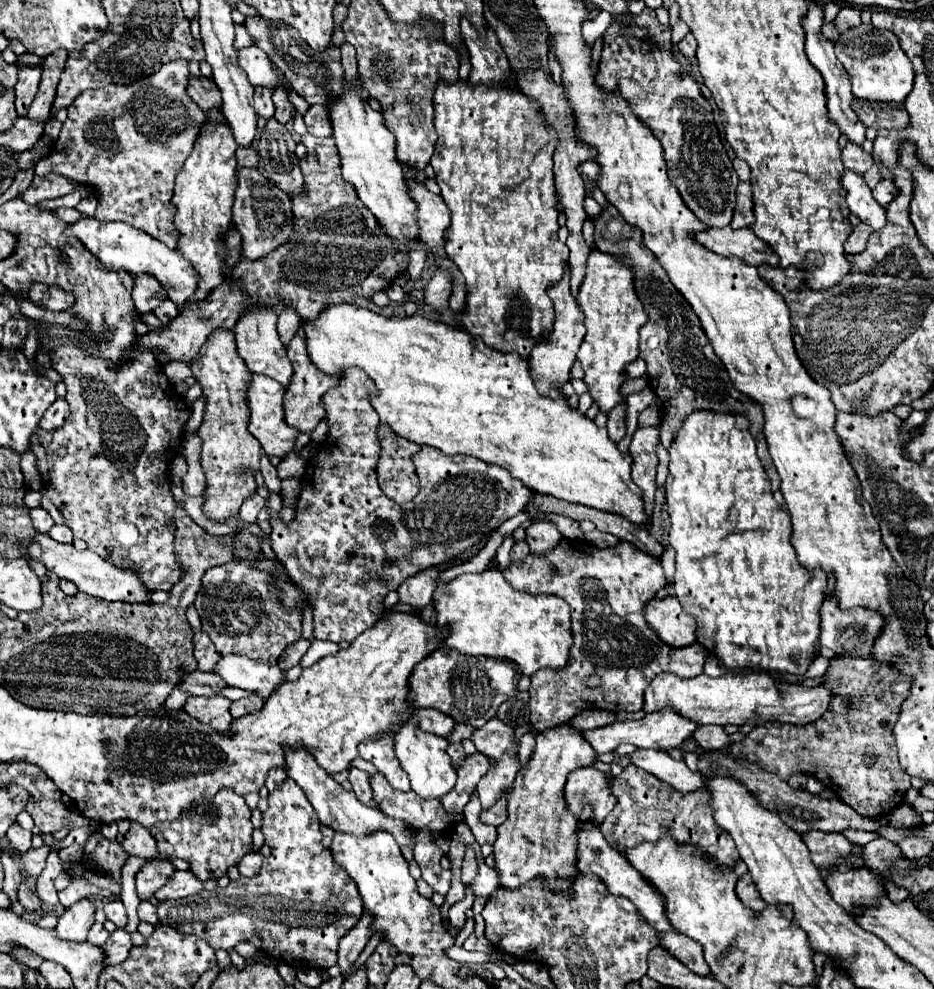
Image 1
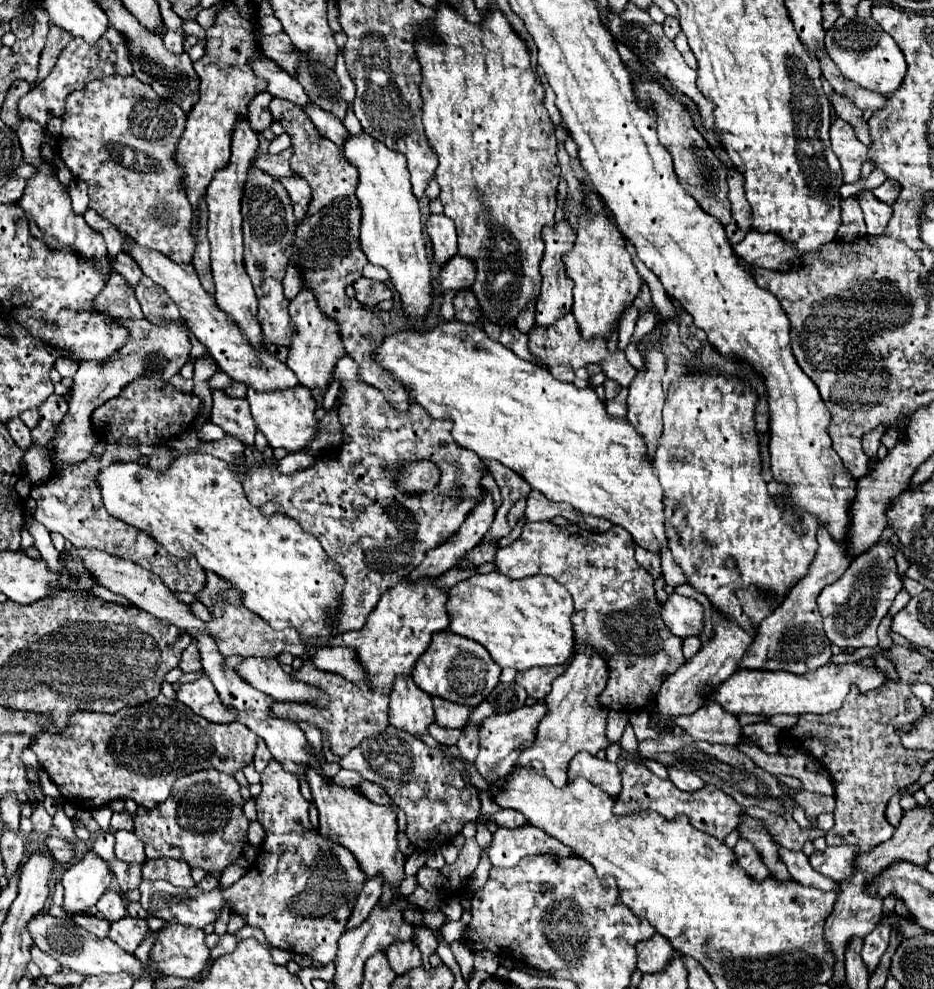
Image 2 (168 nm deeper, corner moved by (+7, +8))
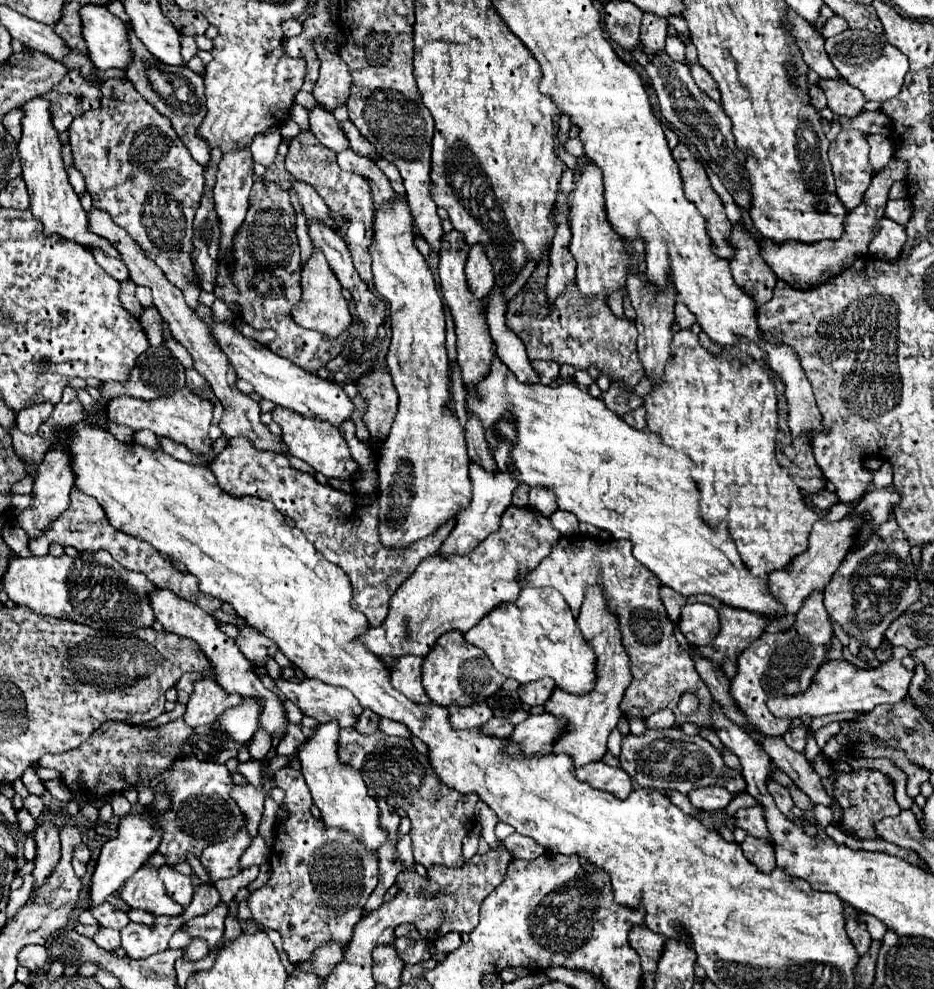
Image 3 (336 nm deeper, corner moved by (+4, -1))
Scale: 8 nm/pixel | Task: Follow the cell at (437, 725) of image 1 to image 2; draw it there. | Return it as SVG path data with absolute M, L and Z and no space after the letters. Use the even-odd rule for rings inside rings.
M439 697L433 699L433 709L435 709L435 723L443 729L463 729L463 725L467 723L467 717L471 713L469 707L455 705L455 703L449 703Z

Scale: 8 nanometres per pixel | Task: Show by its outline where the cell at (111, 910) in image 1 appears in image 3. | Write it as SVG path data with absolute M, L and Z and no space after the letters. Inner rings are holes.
M104 902L104 904L98 904L96 908L90 908L92 916L98 920L98 924L102 928L114 928L114 930L122 930L124 926L130 924L126 912L122 912L120 908L112 906L110 902Z

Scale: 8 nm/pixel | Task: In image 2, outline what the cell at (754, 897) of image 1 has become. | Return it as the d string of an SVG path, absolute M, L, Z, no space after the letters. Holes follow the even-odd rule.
M739 839L739 843L735 845L733 851L737 855L737 865L741 865L741 869L745 869L755 883L761 883L761 881L765 881L769 877L767 867L763 865L761 857L757 855L757 849L749 841Z

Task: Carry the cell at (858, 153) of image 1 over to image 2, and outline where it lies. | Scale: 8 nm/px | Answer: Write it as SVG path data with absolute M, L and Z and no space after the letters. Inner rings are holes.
M835 121L831 125L831 147L841 161L843 181L855 183L861 175L861 165L867 159L867 147L857 139L853 127L845 121Z

